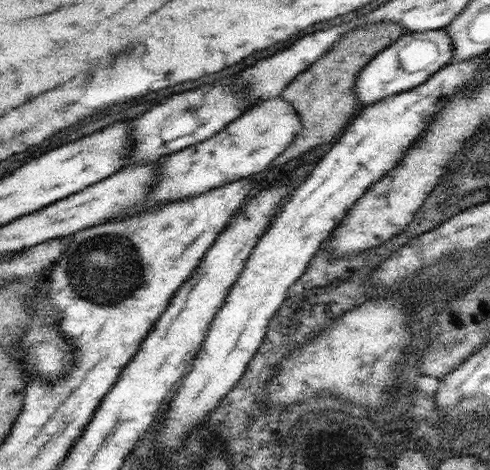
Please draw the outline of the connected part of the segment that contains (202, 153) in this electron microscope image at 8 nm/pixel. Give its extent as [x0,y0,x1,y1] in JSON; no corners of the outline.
[110,96,300,221]

